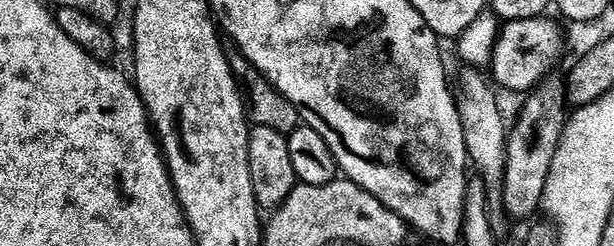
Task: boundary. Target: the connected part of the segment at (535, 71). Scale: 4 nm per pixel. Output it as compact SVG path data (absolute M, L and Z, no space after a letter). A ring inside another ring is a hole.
M549 17L506 22L501 28L503 29L497 44L492 44L491 47L493 53L491 72L493 71L494 77L497 78L496 86L506 87L509 91L529 93L550 74L548 71L556 65L557 58L561 55L561 47L563 51L562 28L557 28Z

